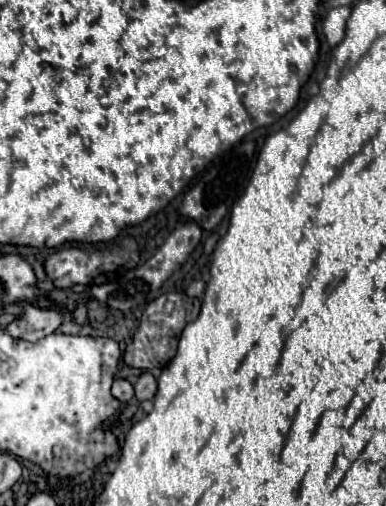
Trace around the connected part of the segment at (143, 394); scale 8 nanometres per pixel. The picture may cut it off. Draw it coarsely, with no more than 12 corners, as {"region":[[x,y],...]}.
{"region":[[151,373],[137,381],[137,399],[153,399],[157,381]]}

